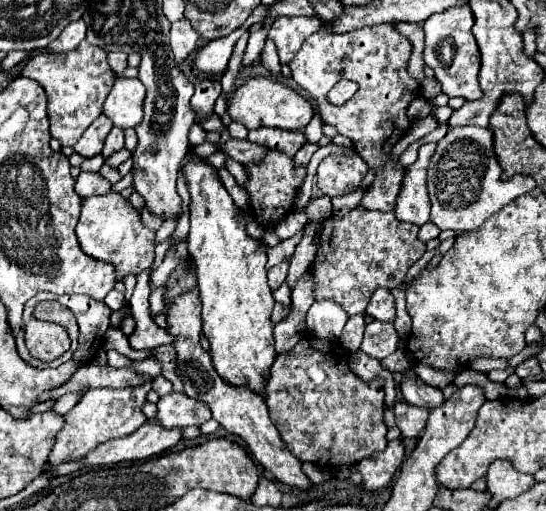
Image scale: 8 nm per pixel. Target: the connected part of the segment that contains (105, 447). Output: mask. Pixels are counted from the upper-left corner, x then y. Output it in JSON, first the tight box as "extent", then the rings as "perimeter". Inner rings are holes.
{"extent":[56,419,182,475],"perimeter":[[[148,419],[146,425],[142,425],[132,435],[106,441],[98,445],[98,449],[90,451],[80,463],[64,463],[56,469],[56,475],[66,475],[76,469],[84,467],[96,467],[96,465],[116,465],[120,461],[140,461],[150,459],[166,449],[174,447],[182,439],[182,429],[162,429],[158,421]]]}

